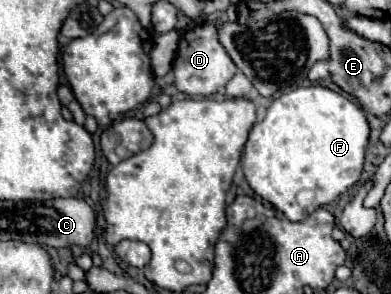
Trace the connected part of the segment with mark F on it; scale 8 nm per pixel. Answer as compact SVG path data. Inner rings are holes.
M324 86L294 88L278 96L264 120L252 126L244 144L242 170L258 196L298 222L360 180L368 134L368 120L352 100Z

